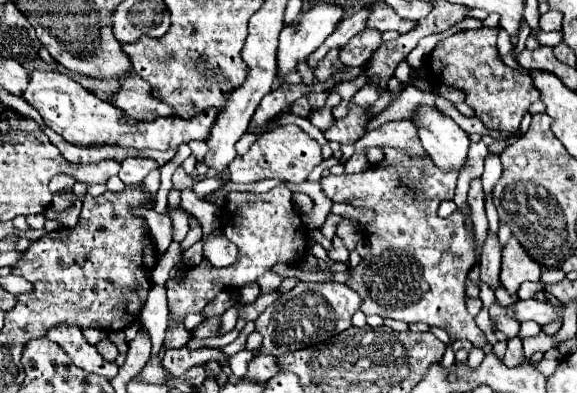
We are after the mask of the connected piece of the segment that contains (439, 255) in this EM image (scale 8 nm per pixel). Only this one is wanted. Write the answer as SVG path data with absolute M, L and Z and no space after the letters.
M386 147L384 161L380 165L370 167L366 173L322 177L320 185L322 185L322 191L332 201L366 205L376 211L376 219L368 223L368 227L364 229L364 237L368 239L372 251L368 257L360 261L358 267L352 269L352 275L346 281L348 287L352 287L364 299L360 307L364 315L380 315L380 317L390 317L404 323L422 321L432 327L444 329L454 339L468 339L474 347L484 349L488 339L484 331L476 325L474 317L466 311L466 279L468 279L468 271L476 265L474 233L472 233L472 225L468 223L468 219L472 217L472 211L470 207L468 207L468 213L464 209L456 209L446 219L438 217L438 203L454 197L456 177L458 177L456 171L446 173L438 169L430 157L410 157L404 151Z

